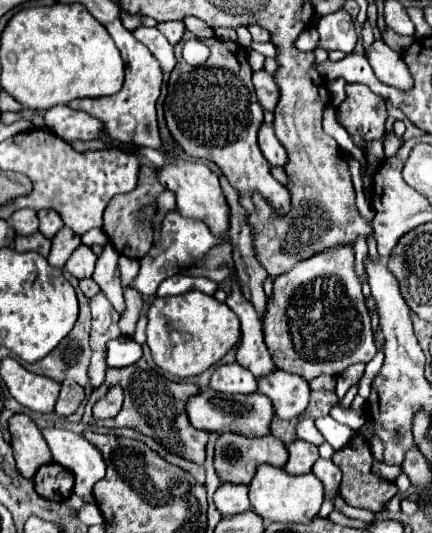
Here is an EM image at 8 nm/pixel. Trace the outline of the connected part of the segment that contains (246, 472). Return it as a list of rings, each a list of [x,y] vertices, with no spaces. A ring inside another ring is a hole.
[[[227,433],[227,435],[221,435],[217,439],[217,445],[215,445],[215,471],[217,471],[217,475],[223,483],[249,485],[261,463],[269,463],[269,465],[281,469],[281,467],[285,467],[287,457],[289,457],[287,447],[279,439],[275,439],[273,435],[249,439],[249,437],[243,437],[243,435]]]

